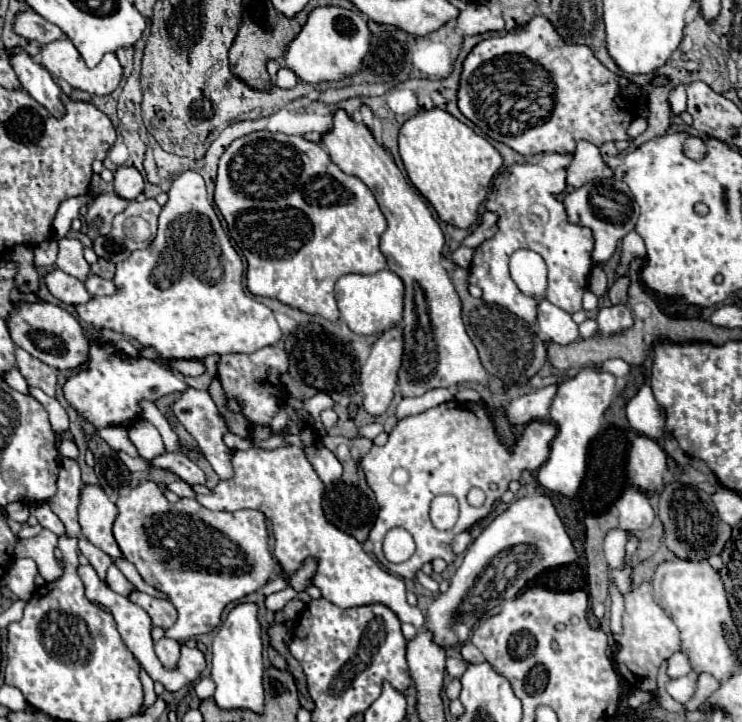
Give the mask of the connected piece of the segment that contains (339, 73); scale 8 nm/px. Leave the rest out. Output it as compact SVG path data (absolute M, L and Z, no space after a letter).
M318 6L310 12L300 34L290 42L284 62L294 74L310 84L322 80L340 80L354 74L360 68L362 58L370 46L370 30L366 18L356 10L346 10L338 6Z

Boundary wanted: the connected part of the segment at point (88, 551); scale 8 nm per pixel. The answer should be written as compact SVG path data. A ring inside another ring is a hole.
M80 536L80 540L78 540L78 548L90 560L90 564L94 566L94 570L98 572L98 576L104 580L104 574L106 574L108 566L112 564L112 558L106 556L106 552L102 552L98 546L90 544L90 540L86 540L84 536Z

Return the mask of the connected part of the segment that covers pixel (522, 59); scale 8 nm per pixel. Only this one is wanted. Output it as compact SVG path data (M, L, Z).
M534 16L528 24L518 26L516 30L502 36L486 38L468 52L462 62L458 108L488 138L510 146L518 154L572 154L578 140L588 140L596 146L602 146L604 142L630 138L626 130L636 116L636 108L634 100L622 94L622 88L628 84L628 78L610 72L594 56L594 52L586 48L586 44L570 44L568 40L562 40L558 28L546 16Z

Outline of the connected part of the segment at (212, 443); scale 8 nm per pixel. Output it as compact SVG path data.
M188 388L186 392L182 392L182 396L174 402L172 406L176 418L182 422L182 426L194 436L194 440L198 442L200 450L204 452L206 460L212 464L212 468L216 470L216 474L220 478L230 478L232 476L232 466L230 466L230 456L232 456L232 450L226 448L226 444L222 442L222 436L228 432L224 420L220 418L218 414L218 408L214 406L212 398L208 392L200 392L200 390L194 390L194 388Z

